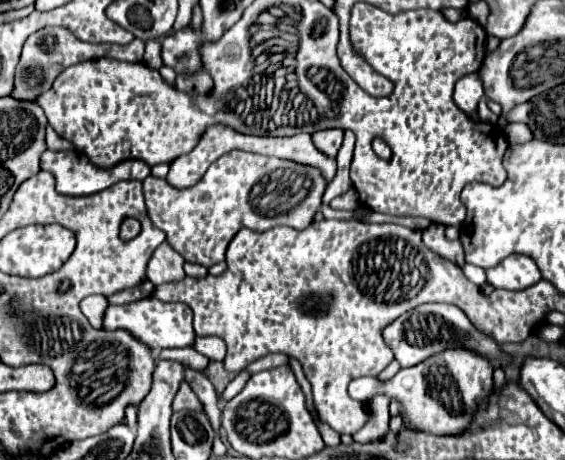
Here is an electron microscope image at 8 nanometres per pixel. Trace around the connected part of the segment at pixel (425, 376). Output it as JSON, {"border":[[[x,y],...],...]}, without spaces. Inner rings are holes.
{"border":[[[452,347],[450,351],[442,351],[432,355],[430,359],[410,367],[400,369],[398,375],[386,383],[380,383],[376,377],[358,377],[348,385],[348,393],[352,399],[366,401],[376,393],[390,395],[402,403],[404,423],[410,429],[426,431],[434,435],[460,435],[464,433],[474,417],[476,399],[484,399],[494,389],[492,383],[492,363],[490,359],[482,359],[482,355],[474,355],[474,351],[466,351],[462,347]]]}

